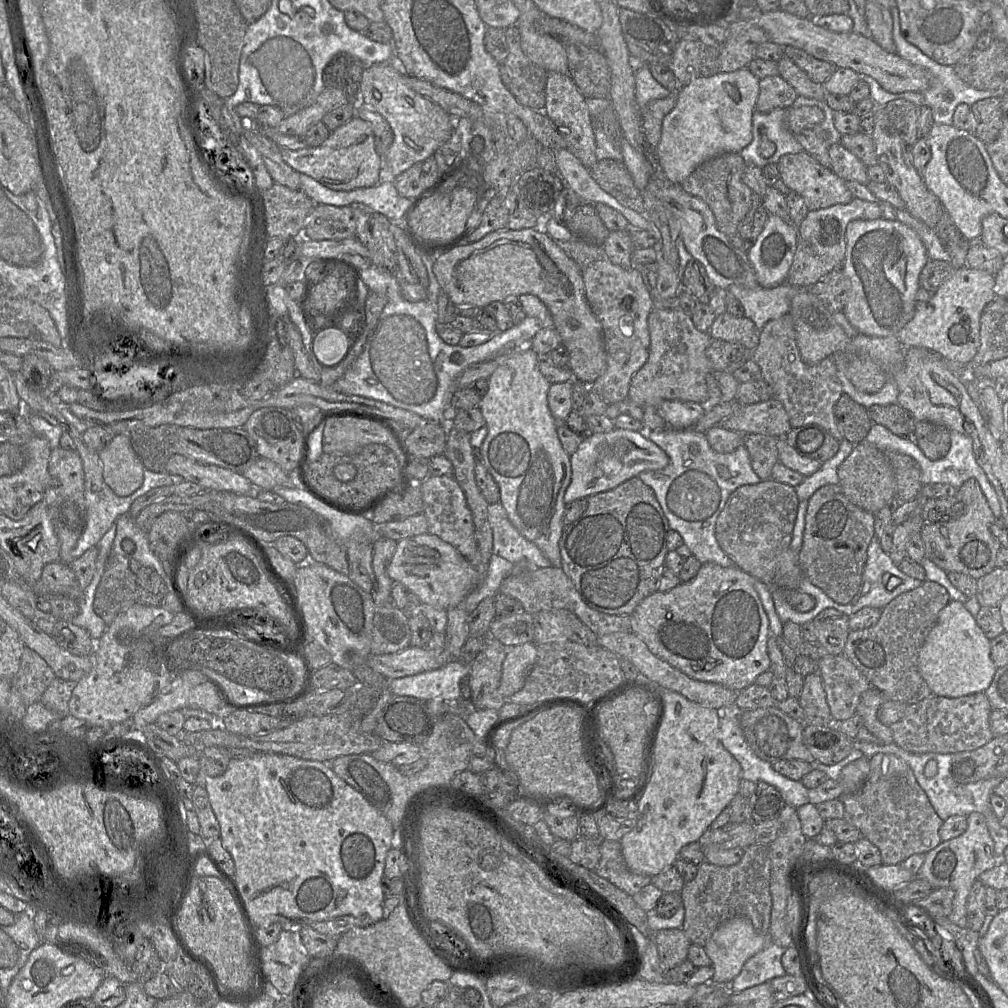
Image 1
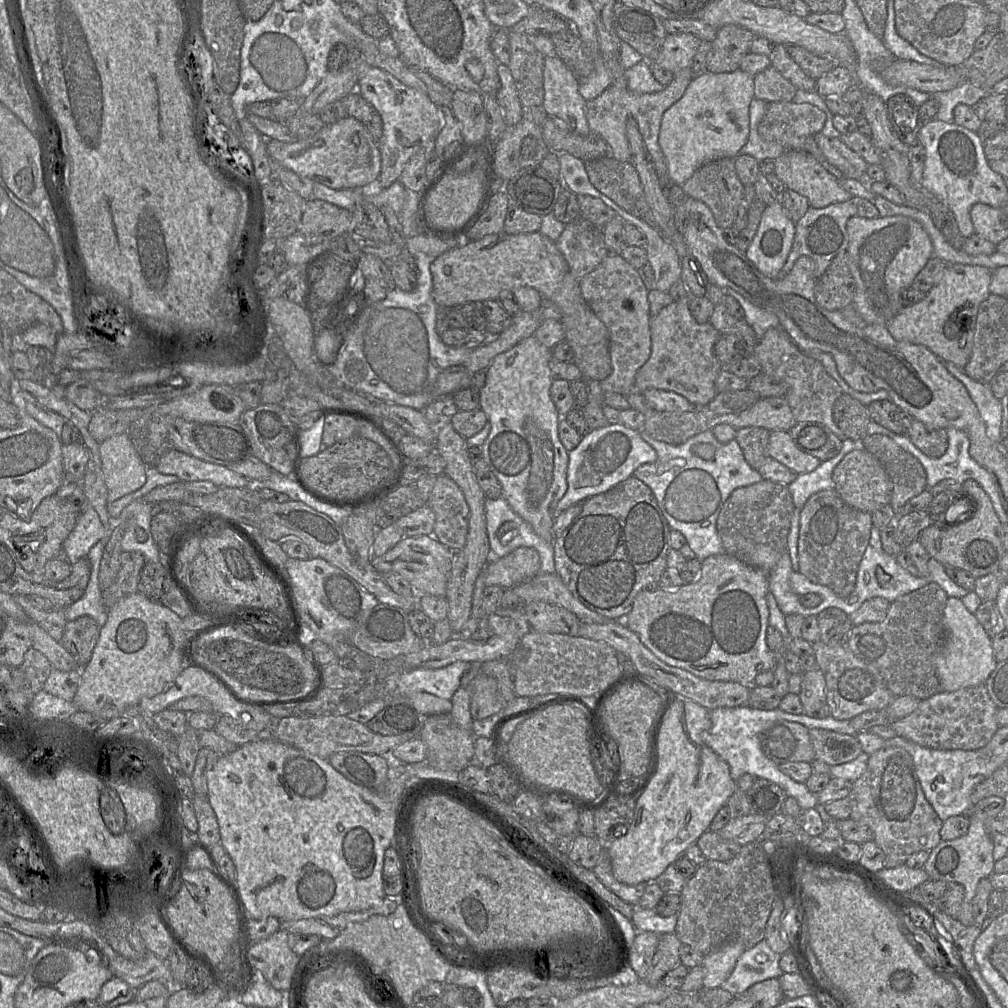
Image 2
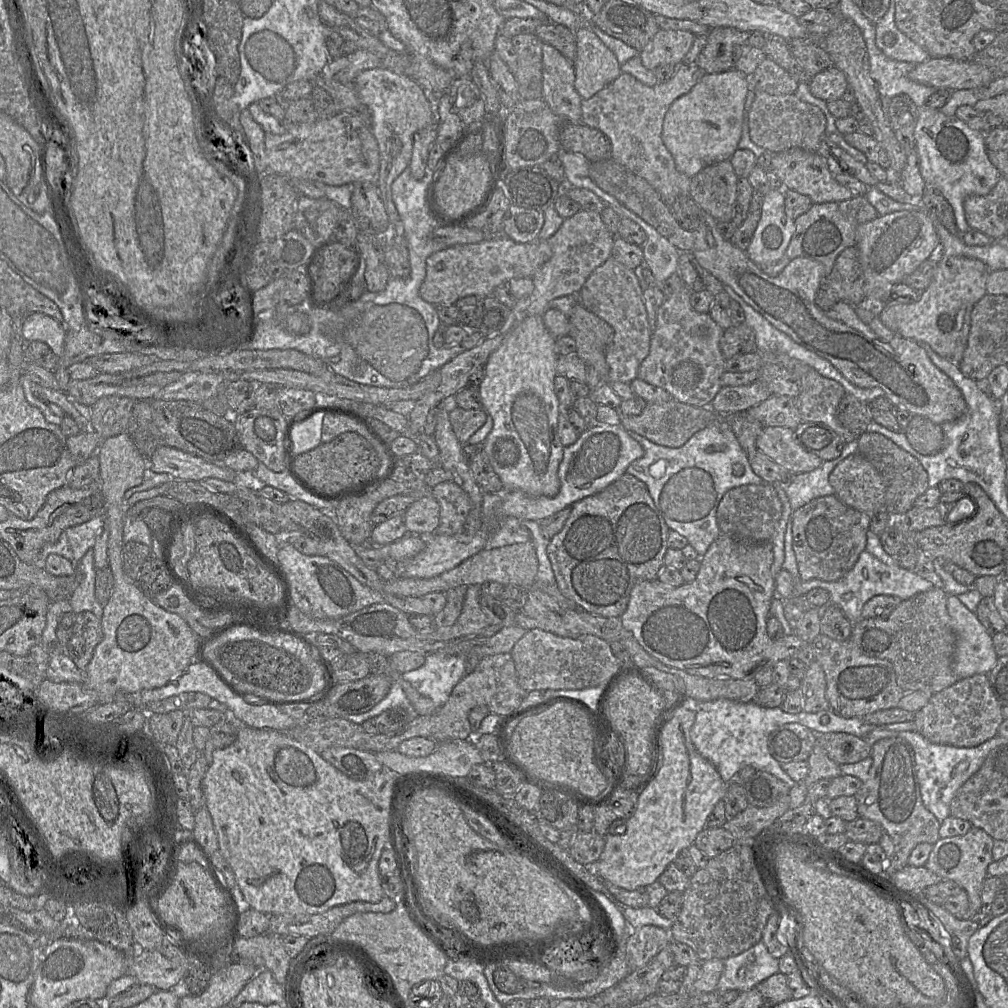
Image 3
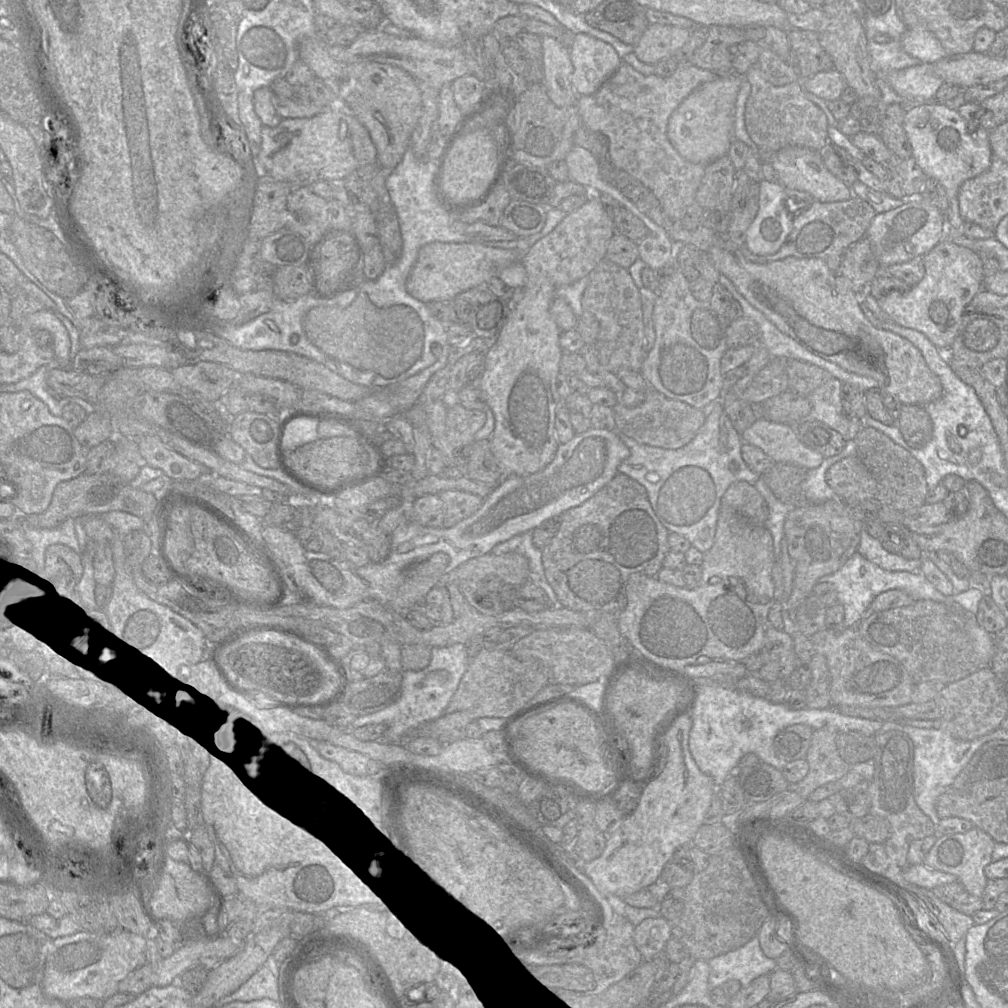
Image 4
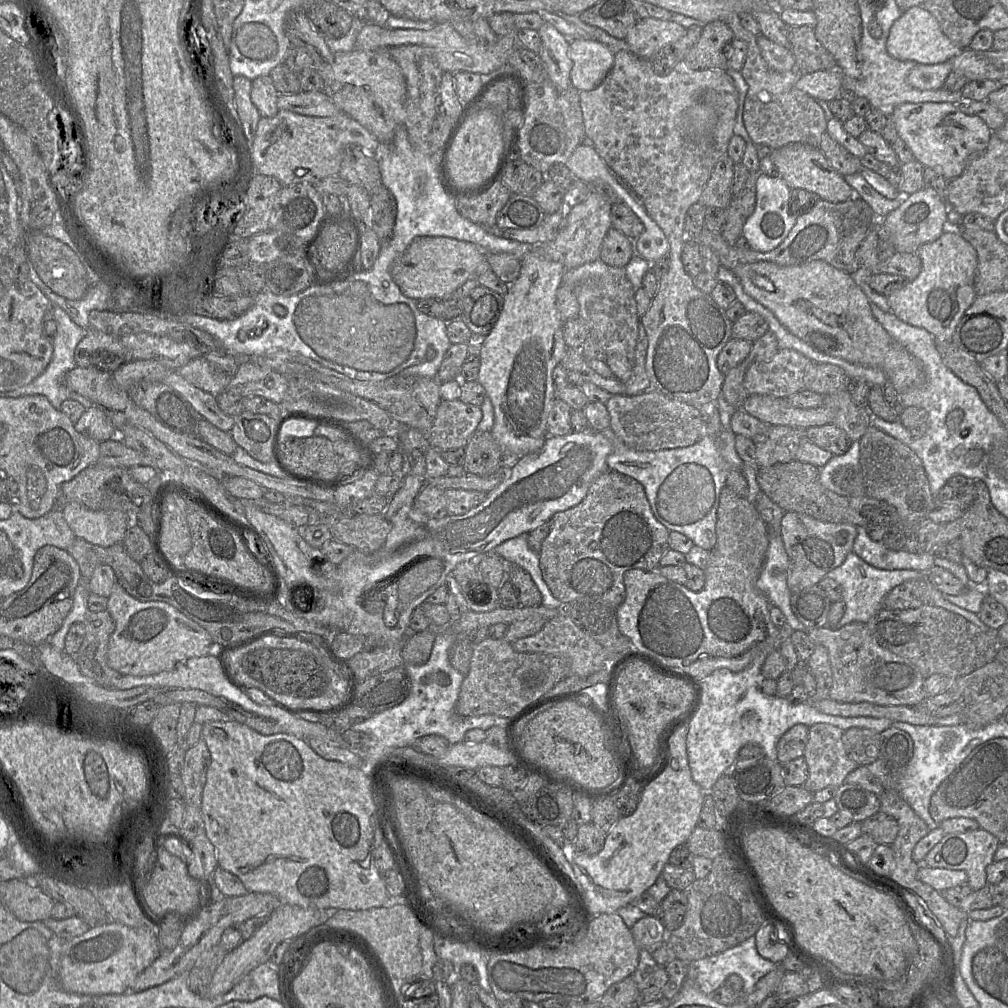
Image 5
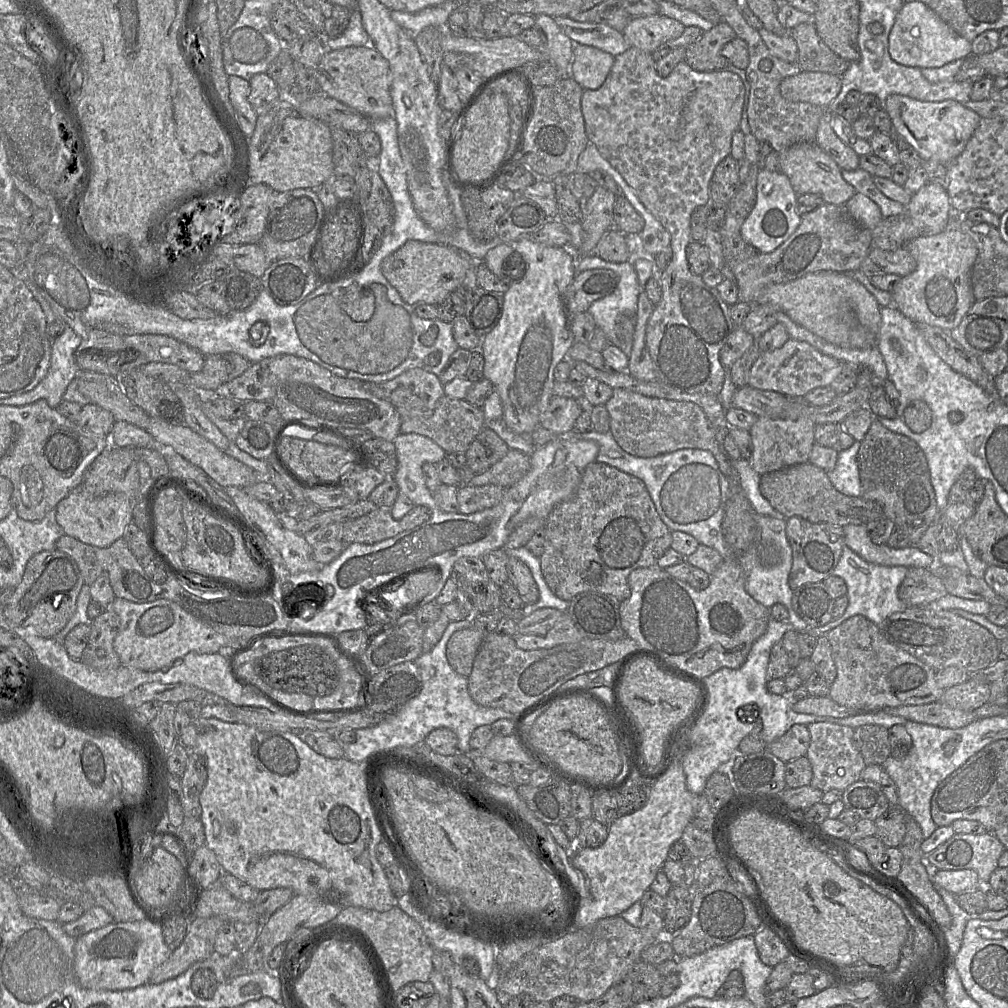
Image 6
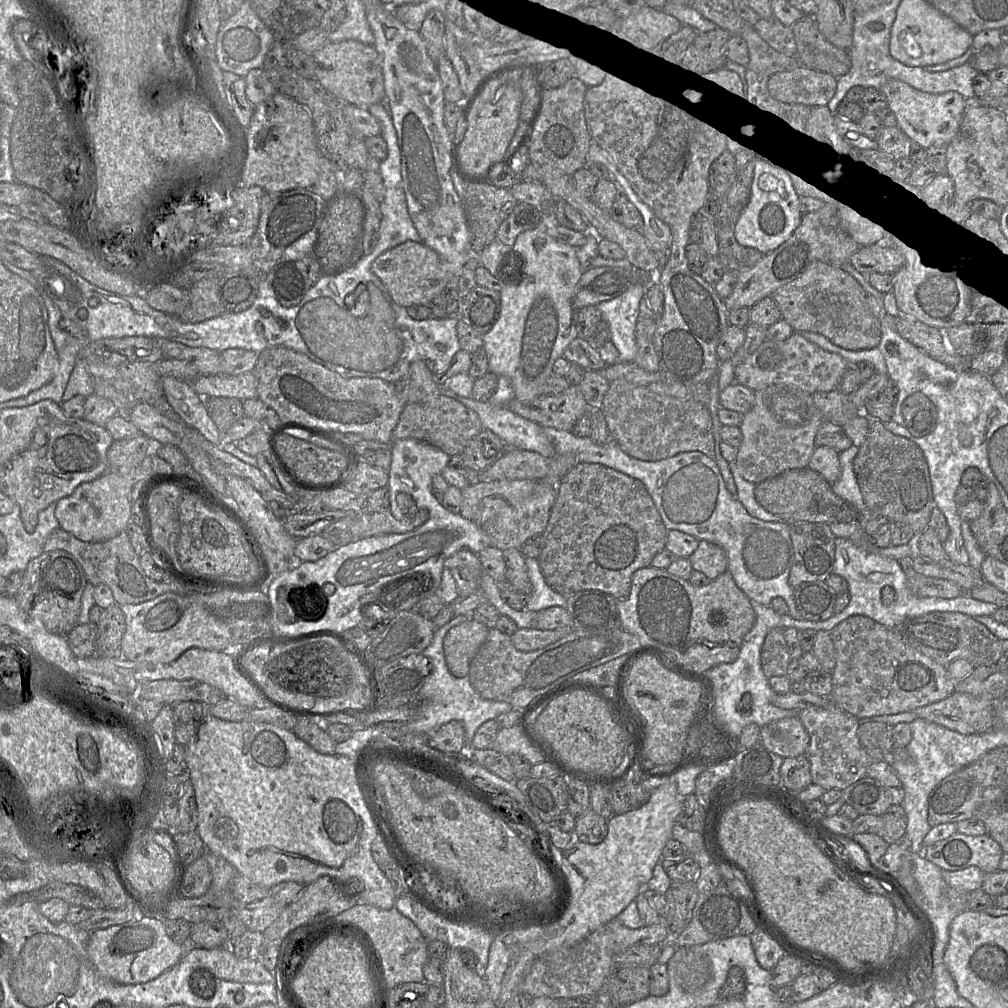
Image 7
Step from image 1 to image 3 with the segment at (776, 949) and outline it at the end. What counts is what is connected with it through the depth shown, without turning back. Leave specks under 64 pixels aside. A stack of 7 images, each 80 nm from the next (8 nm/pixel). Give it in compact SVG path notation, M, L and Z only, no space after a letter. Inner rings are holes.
M759 941L748 950L724 960L717 989L736 990L739 993L751 990L758 983L778 973L778 965L778 959Z

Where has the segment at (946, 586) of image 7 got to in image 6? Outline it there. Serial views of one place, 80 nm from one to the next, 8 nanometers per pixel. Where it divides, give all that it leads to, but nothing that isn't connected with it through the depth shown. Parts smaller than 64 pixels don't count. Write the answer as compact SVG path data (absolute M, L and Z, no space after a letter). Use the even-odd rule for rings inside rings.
M906 568L908 571L898 588L898 597L908 607L926 606L947 595L942 580L929 569Z

